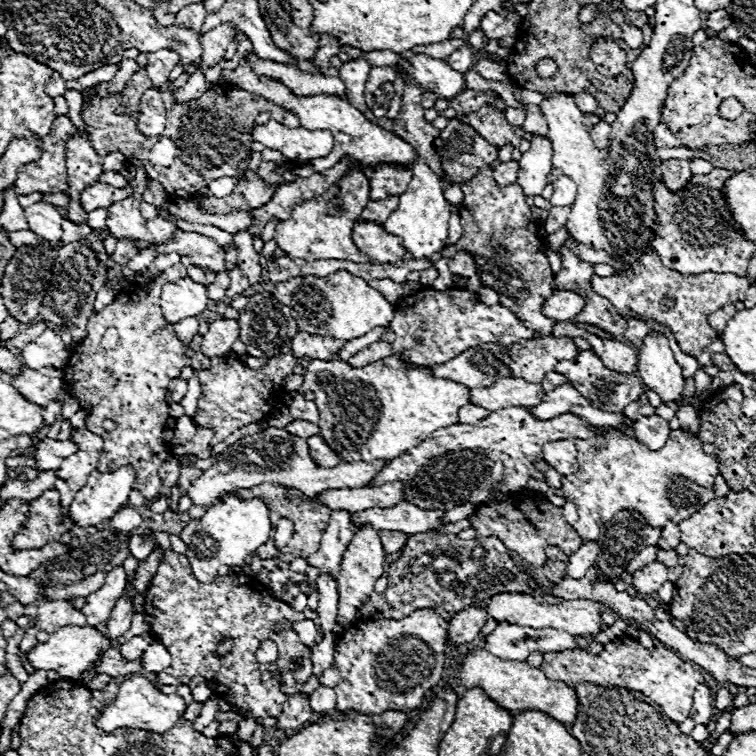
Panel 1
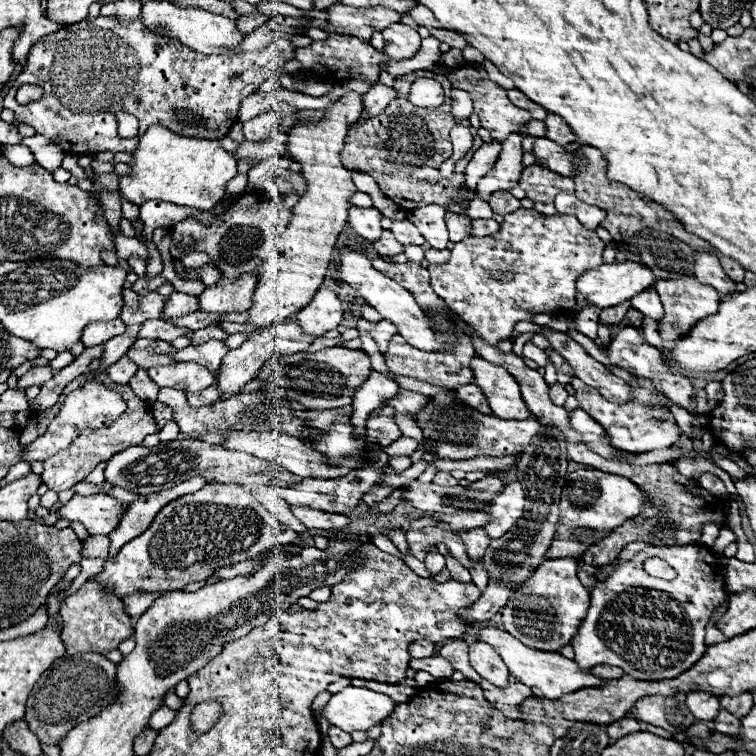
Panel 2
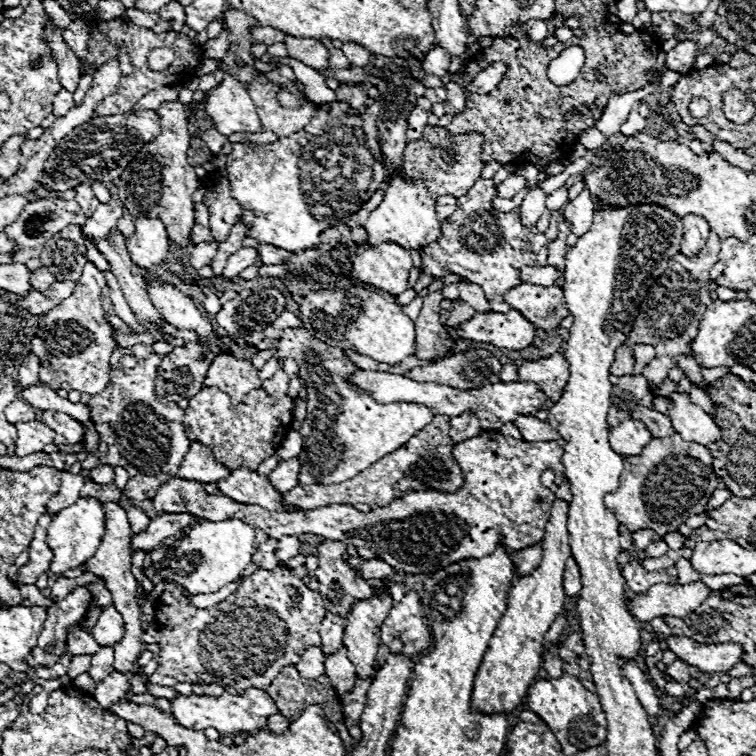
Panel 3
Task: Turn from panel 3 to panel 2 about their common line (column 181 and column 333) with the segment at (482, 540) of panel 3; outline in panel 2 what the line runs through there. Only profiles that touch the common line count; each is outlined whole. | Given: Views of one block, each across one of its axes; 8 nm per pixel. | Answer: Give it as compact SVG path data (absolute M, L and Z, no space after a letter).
M366 466L366 468L360 468L360 470L352 470L344 478L332 478L332 480L304 478L296 486L280 488L280 494L282 494L282 498L290 506L304 506L304 508L314 508L314 510L332 512L332 514L348 514L348 512L352 512L360 504L362 496L368 494L368 490L372 490L374 486L380 486L380 480L384 478L382 470L384 468L370 468L370 466Z

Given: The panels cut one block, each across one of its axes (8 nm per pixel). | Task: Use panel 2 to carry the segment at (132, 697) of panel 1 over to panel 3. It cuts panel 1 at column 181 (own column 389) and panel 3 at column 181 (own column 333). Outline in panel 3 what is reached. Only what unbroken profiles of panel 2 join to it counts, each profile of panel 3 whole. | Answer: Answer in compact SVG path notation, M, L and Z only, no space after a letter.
M248 688L244 694L228 694L224 692L218 698L212 696L178 696L172 700L172 714L176 722L188 730L204 730L216 728L220 734L236 734L236 732L254 732L266 728L266 718L276 714L276 702L260 688Z

